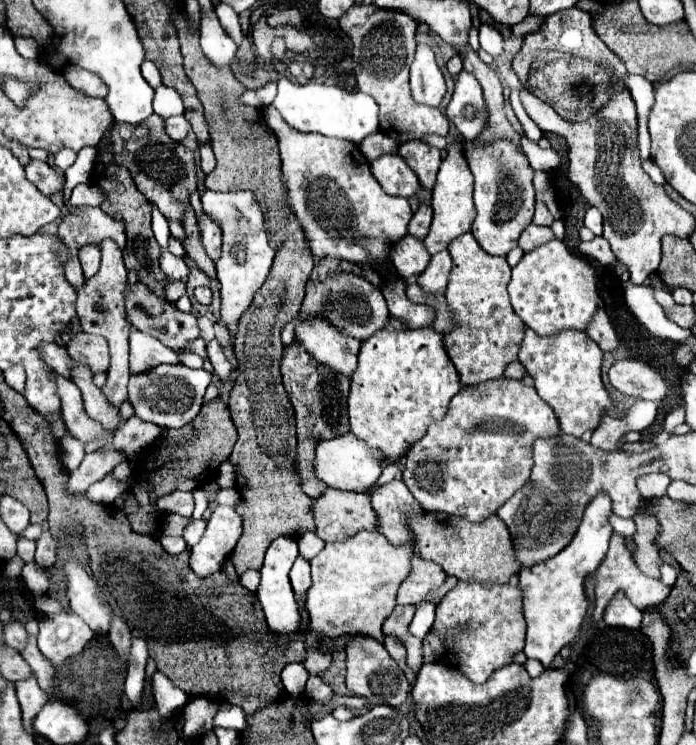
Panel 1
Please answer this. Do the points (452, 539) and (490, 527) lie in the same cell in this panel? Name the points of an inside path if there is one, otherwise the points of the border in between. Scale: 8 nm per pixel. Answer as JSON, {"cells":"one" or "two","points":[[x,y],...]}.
{"cells":"one","points":[[465,547]]}

